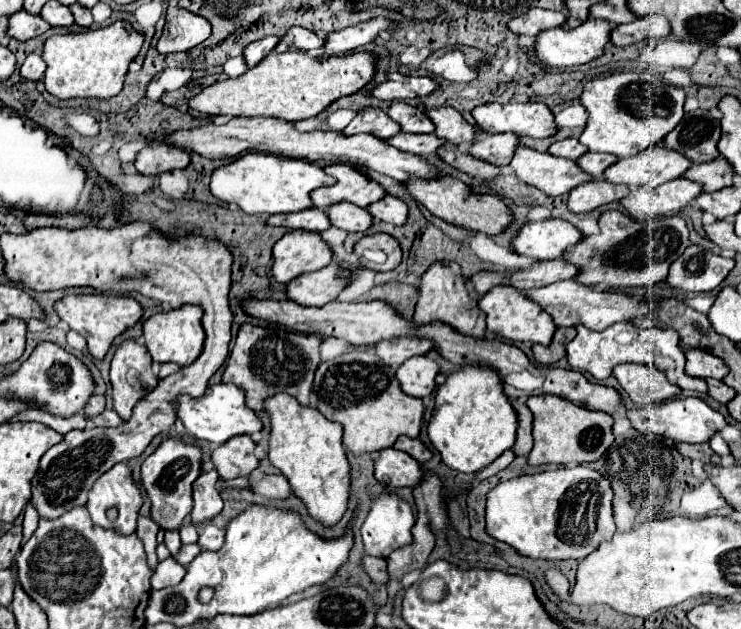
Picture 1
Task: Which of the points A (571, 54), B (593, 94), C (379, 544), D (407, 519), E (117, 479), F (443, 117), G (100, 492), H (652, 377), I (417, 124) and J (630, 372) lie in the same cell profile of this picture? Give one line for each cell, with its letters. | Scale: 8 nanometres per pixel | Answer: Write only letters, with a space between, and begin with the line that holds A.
A
B
C D
E G
F
H J
I

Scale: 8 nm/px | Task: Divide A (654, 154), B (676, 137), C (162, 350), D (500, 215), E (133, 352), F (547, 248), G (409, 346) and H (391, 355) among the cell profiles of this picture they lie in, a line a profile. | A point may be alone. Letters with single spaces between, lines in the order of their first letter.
A
B
C
D
E
F
G H

